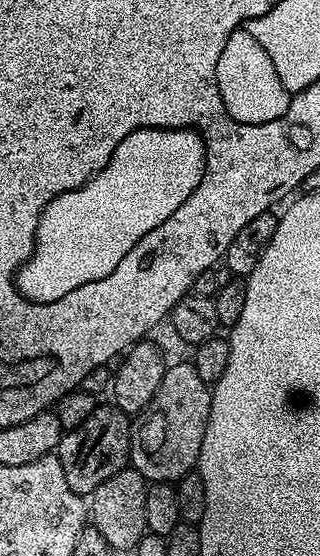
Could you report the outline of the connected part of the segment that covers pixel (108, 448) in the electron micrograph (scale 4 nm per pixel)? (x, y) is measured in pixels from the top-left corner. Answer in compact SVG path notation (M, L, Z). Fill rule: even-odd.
M112 403L94 407L91 414L79 426L68 429L62 435L55 455L61 459L63 474L67 474L67 486L82 494L91 494L111 474L123 470L129 464L129 430L131 420L120 407Z

